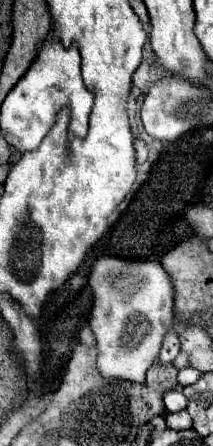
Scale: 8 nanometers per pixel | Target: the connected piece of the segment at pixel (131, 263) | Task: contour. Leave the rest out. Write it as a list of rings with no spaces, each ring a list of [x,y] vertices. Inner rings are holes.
[[[102,255],[88,277],[94,295],[90,329],[96,337],[98,371],[104,379],[146,381],[148,367],[158,359],[164,335],[174,317],[174,285],[158,259],[120,259]]]

